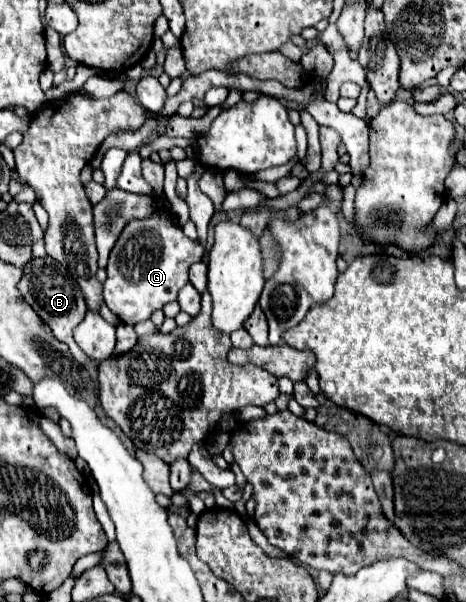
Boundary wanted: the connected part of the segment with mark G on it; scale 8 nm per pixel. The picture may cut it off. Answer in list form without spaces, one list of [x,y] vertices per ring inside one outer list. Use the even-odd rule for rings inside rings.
[[[156,211],[148,219],[132,219],[122,229],[108,261],[108,279],[104,281],[104,303],[120,321],[136,325],[150,319],[156,309],[176,301],[178,291],[188,283],[188,269],[200,261],[204,249],[198,241],[188,239],[172,213]]]

